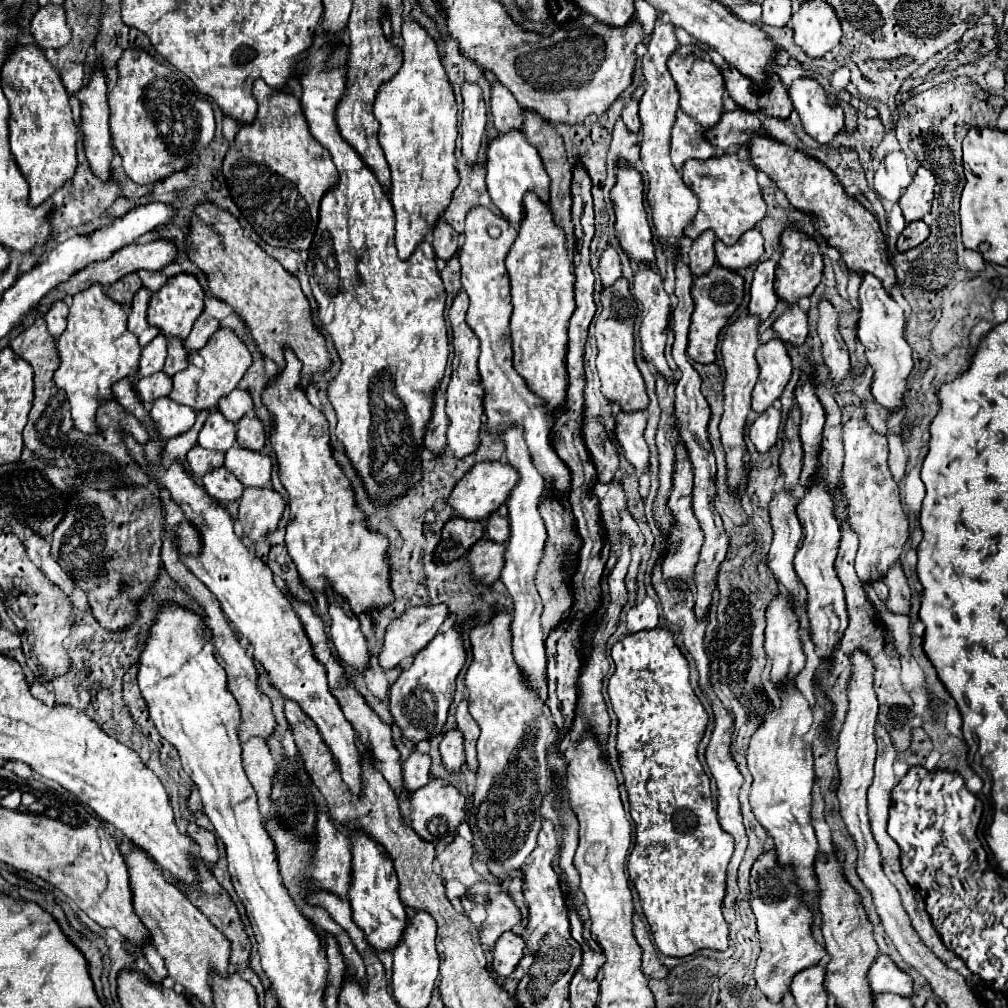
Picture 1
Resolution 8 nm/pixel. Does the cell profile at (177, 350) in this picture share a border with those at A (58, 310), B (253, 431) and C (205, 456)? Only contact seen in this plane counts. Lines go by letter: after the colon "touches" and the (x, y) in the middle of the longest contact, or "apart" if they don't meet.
A: apart
B: apart
C: apart

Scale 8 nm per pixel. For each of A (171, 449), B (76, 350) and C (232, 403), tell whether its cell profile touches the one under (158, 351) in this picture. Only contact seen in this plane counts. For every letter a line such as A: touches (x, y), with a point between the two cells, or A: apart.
A: apart
B: touches (138, 363)
C: apart

